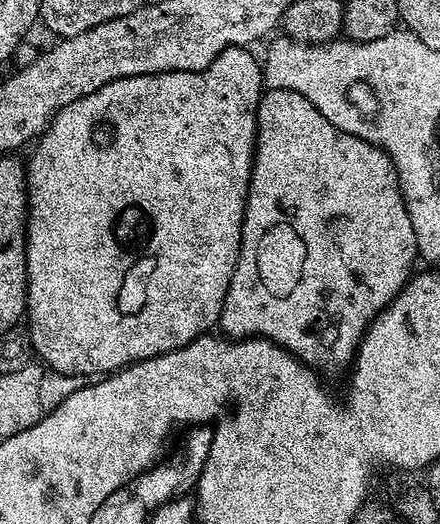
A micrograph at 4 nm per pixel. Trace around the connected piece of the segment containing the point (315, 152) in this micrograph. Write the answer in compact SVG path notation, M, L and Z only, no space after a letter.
M265 89L260 95L260 103L256 109L256 150L252 153L252 175L244 209L240 251L234 276L230 280L230 288L226 292L226 300L222 304L219 329L224 329L221 331L233 340L268 338L317 372L340 370L344 365L345 369L355 359L356 349L360 346L369 324L376 319L380 311L392 303L394 296L398 296L398 292L412 277L412 265L415 262L418 262L418 251L414 224L410 224L404 198L400 195L400 181L396 169L384 147L334 128L334 124L330 124L330 120L326 120L326 116L322 116L322 112L318 112L318 108L310 104L310 100L298 96L298 92Z

